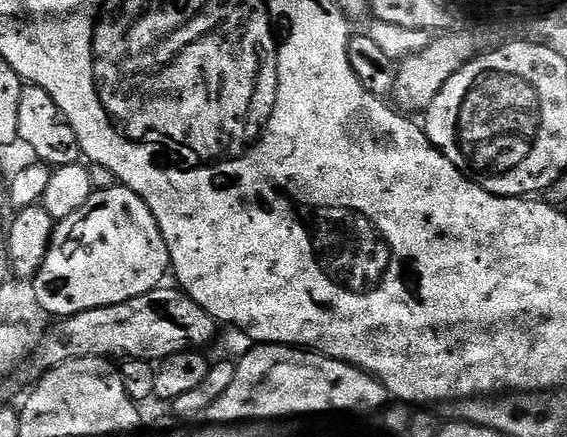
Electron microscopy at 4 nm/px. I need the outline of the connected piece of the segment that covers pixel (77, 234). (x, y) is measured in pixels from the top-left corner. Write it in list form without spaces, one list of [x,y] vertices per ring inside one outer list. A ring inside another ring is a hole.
[[[115,184],[106,190],[95,190],[84,208],[72,212],[72,216],[61,219],[55,225],[50,247],[46,249],[46,259],[32,281],[40,310],[47,315],[55,314],[53,317],[61,320],[92,308],[127,302],[159,289],[163,285],[162,277],[170,269],[170,253],[150,206],[141,194]]]

